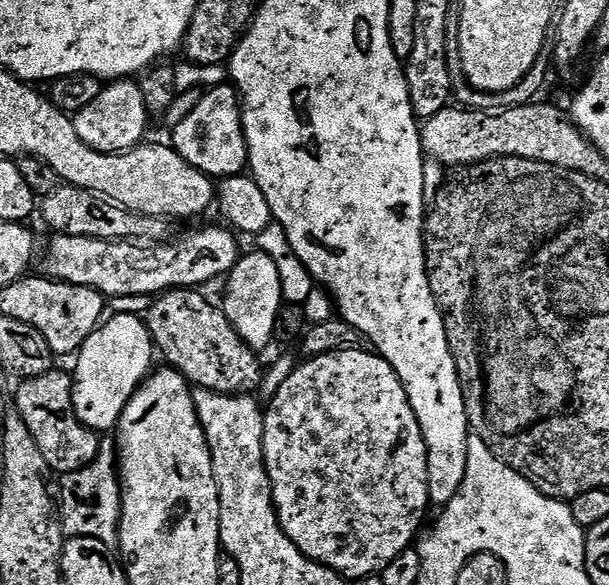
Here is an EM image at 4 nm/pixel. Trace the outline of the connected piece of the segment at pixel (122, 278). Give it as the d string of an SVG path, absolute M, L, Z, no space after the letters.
M223 229L196 230L167 244L107 242L101 238L58 234L48 246L43 273L57 282L89 286L109 299L140 298L143 294L159 296L177 288L204 288L207 282L231 274L242 257L237 235L231 229Z

